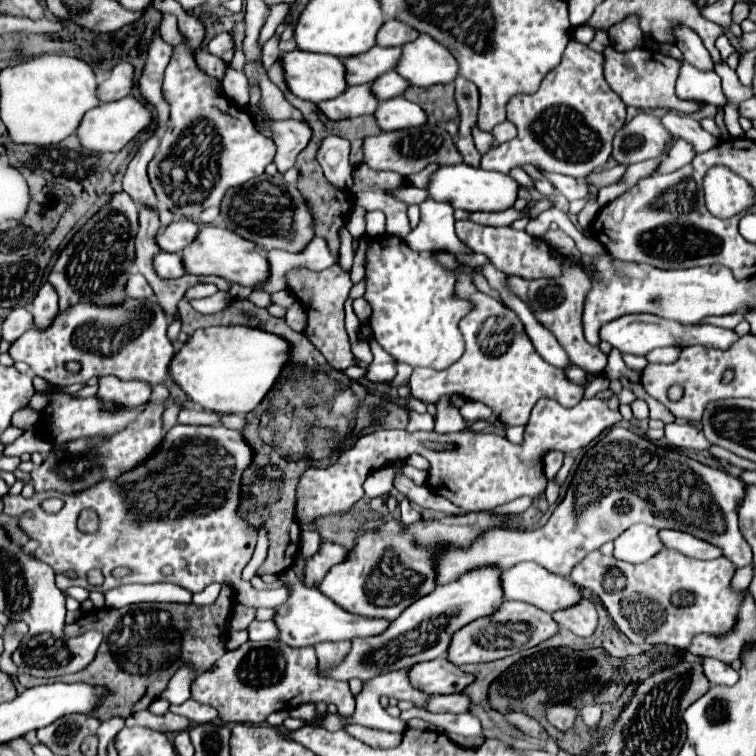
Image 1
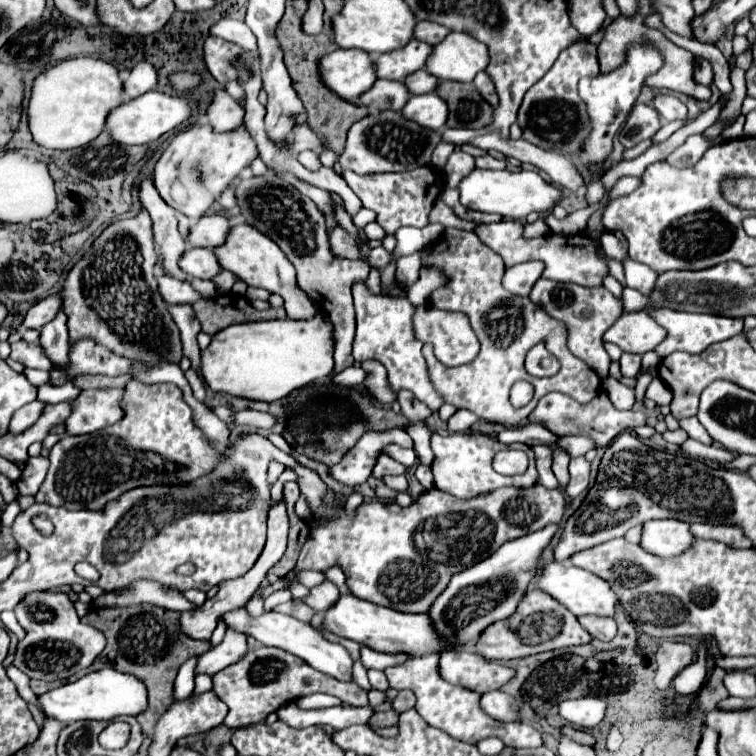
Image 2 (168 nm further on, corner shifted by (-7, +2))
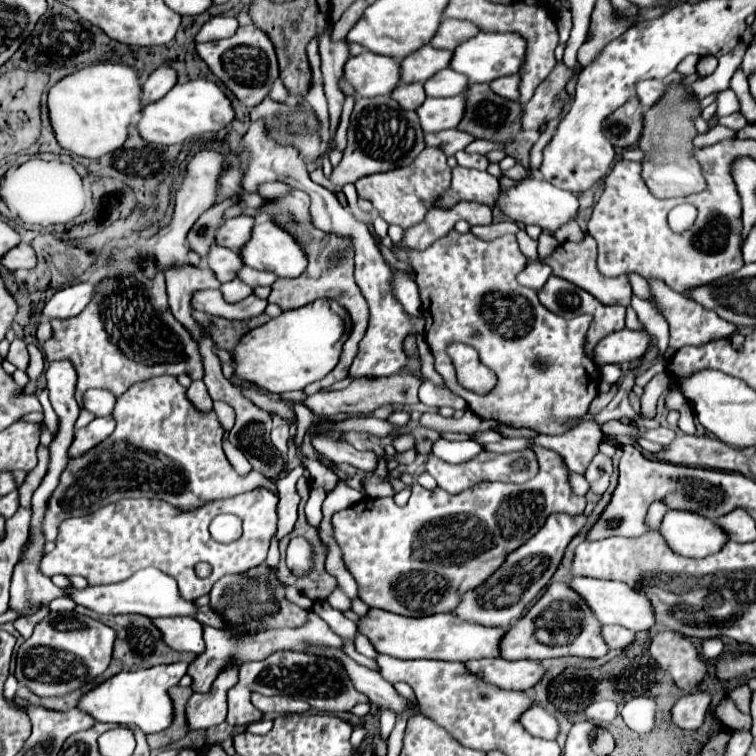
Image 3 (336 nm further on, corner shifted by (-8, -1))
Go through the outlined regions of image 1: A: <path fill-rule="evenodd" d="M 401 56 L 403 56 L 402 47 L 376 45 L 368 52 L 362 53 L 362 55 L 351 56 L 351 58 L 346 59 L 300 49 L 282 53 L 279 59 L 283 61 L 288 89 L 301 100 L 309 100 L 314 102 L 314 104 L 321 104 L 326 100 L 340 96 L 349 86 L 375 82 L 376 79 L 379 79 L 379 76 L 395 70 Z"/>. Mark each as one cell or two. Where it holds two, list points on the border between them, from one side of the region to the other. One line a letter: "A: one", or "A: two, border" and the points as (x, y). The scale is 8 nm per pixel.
A: two, border (343, 59), (346, 67), (346, 82), (349, 85)

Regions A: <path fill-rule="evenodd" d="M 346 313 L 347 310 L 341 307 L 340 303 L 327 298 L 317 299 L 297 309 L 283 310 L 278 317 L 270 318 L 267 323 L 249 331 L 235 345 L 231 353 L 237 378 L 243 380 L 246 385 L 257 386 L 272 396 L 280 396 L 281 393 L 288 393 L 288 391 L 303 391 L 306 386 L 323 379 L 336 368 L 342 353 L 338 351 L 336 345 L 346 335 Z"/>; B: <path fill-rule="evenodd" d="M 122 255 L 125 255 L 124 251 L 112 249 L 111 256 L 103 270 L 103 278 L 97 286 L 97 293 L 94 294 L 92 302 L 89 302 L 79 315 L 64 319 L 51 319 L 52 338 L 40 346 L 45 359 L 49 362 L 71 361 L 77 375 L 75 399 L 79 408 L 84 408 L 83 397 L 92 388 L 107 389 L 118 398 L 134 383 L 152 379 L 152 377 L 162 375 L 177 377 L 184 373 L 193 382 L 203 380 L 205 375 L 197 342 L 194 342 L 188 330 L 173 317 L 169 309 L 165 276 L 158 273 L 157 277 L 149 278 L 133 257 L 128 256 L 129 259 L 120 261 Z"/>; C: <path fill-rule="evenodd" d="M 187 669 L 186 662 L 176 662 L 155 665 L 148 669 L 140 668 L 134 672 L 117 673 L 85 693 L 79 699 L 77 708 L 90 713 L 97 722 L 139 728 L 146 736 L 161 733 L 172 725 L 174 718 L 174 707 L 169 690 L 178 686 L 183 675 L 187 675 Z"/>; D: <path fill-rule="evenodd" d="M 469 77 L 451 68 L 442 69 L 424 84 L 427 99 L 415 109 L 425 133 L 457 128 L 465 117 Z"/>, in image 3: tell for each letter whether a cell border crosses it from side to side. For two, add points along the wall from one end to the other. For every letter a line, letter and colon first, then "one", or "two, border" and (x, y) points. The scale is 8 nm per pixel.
A: one
B: one
C: one
D: two, border (464, 96), (459, 94), (447, 97), (427, 97)

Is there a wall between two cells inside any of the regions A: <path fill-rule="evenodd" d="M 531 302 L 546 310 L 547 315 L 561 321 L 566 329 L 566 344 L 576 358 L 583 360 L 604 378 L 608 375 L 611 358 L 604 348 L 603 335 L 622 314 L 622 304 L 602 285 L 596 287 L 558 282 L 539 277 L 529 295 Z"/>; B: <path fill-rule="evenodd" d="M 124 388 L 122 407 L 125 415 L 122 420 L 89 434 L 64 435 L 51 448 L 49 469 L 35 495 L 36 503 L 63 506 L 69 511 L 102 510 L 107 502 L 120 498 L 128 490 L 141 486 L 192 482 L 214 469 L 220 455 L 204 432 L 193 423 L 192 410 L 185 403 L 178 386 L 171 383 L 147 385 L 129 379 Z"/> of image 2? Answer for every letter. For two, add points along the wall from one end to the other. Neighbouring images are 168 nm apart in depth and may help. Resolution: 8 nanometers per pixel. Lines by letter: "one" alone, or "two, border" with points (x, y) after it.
A: one
B: one

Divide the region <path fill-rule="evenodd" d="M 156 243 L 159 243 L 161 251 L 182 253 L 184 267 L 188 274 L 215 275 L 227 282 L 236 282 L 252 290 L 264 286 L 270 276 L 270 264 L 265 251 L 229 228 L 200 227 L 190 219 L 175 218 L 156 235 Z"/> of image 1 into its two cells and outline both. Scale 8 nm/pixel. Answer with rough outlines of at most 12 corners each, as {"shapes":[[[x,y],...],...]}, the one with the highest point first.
{"shapes":[[[175,218],[156,235],[161,251],[181,253],[201,227]],[[201,226],[181,253],[188,274],[252,290],[270,264],[229,228]]]}

